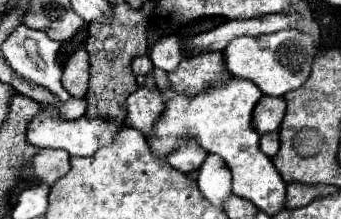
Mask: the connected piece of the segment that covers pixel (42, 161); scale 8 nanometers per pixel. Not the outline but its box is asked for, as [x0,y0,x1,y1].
[31,149,71,185]

